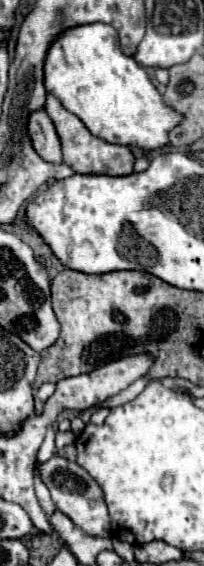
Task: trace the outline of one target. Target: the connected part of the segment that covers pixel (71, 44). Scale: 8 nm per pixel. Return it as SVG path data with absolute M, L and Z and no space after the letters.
M88 24L66 30L48 50L44 62L46 92L54 94L66 110L76 114L86 128L110 142L158 150L168 144L168 134L184 122L184 116L164 104L146 70L122 54L116 30L108 24Z

